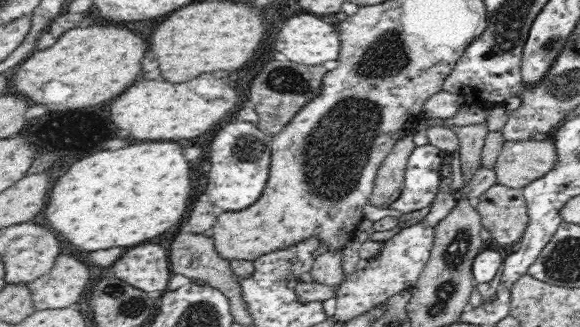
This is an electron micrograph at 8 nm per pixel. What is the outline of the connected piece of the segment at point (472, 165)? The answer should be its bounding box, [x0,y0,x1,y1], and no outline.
[449,122,489,180]

